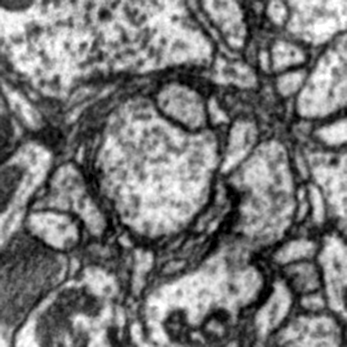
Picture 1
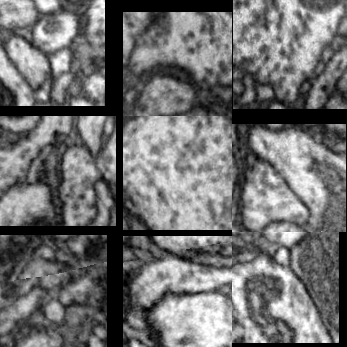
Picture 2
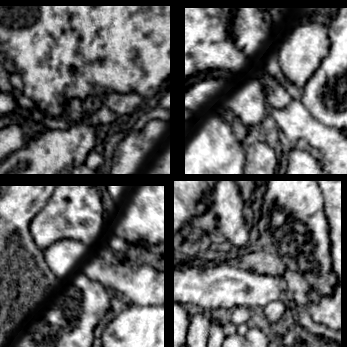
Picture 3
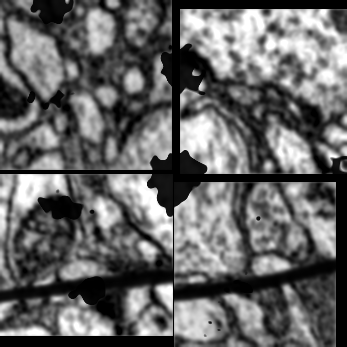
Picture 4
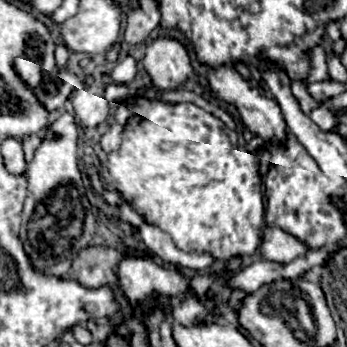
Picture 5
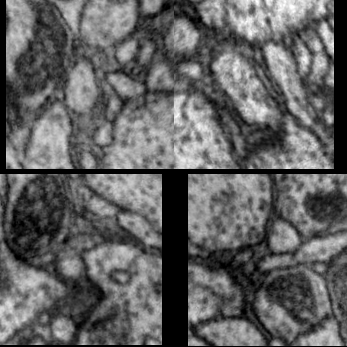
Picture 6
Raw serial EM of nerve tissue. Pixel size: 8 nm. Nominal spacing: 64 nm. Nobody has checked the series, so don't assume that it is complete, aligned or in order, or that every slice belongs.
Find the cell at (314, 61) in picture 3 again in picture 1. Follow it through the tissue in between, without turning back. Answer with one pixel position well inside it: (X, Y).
(286, 85)

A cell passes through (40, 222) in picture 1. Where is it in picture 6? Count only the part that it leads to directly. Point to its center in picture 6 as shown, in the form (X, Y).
(282, 237)

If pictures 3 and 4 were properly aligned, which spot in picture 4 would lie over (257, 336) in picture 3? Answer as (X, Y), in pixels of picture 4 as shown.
(69, 314)

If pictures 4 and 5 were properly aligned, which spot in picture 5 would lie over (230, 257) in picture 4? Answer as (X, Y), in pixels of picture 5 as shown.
(244, 229)

